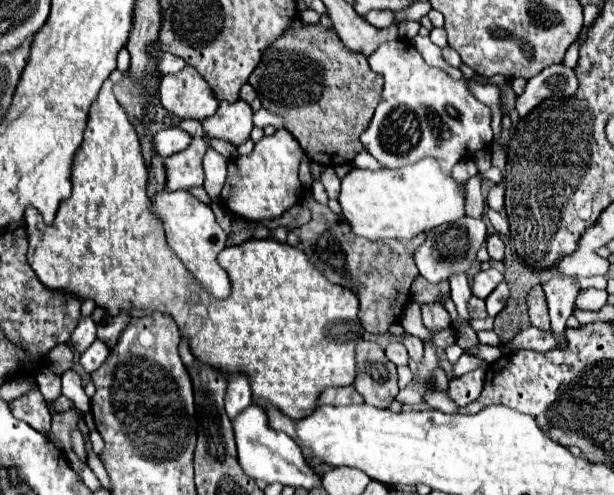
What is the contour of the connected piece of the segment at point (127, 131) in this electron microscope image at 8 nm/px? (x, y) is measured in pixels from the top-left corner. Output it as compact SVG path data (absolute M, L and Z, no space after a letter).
M105 80L103 82L103 88L97 96L97 100L93 102L91 106L91 112L89 112L89 124L87 124L87 130L85 130L85 142L81 144L79 152L75 154L75 162L73 162L73 172L71 172L71 182L73 182L73 192L69 196L69 200L61 202L59 210L57 210L57 216L55 216L55 222L53 224L45 224L41 214L35 210L35 208L25 208L25 224L27 224L27 234L29 234L29 264L31 268L35 270L37 278L41 278L41 282L51 288L51 290L67 290L75 296L79 296L81 300L85 298L91 298L95 300L97 306L103 306L109 314L117 314L119 310L129 310L131 316L145 316L145 314L151 314L151 312L167 312L173 316L173 320L177 322L179 326L179 332L181 336L187 336L189 338L189 346L191 346L191 352L201 358L201 362L207 362L211 366L219 366L223 372L231 374L235 370L241 370L241 372L247 372L249 374L249 380L251 380L251 390L253 390L253 400L267 400L271 402L273 406L277 406L285 416L289 416L291 420L301 420L309 414L315 412L317 408L317 400L319 400L319 394L329 388L329 386L351 386L355 382L355 358L357 358L357 352L355 352L355 346L357 342L363 338L363 326L357 322L357 312L359 312L359 306L357 306L357 296L351 292L351 290L345 290L343 286L337 286L337 284L331 284L311 262L309 258L305 256L303 250L299 248L293 248L289 244L281 244L273 238L267 238L267 240L247 240L239 246L229 246L229 248L223 248L223 252L219 254L219 264L227 270L229 278L231 278L231 296L225 298L225 300L215 300L213 296L209 294L203 294L203 292L191 292L191 274L185 270L185 266L181 264L181 260L173 254L173 250L167 246L165 242L165 232L163 232L163 226L161 226L161 220L157 218L157 214L151 210L151 200L147 196L147 168L145 168L145 160L143 160L143 154L141 154L141 146L139 146L139 138L137 138L137 132L135 132L135 126L129 122L123 106L117 102L115 94L113 94L113 82L111 80Z

